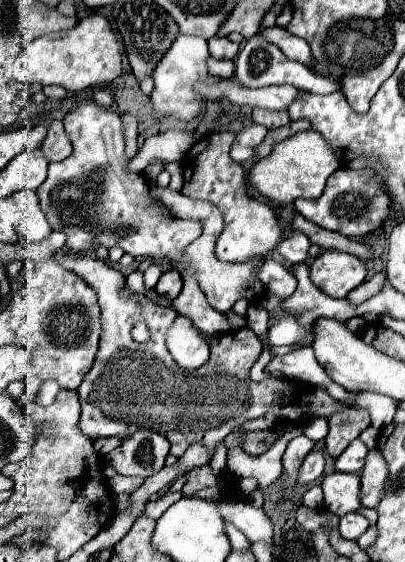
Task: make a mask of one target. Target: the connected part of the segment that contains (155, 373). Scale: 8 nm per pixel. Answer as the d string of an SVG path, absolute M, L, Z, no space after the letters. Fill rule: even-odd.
M61 249L55 255L55 261L83 277L97 291L103 319L97 359L77 389L81 403L79 427L83 435L89 435L91 439L127 439L139 429L153 429L169 439L171 455L181 457L191 443L203 443L205 447L215 449L219 441L247 419L261 417L269 411L281 421L299 421L299 417L329 417L347 407L331 399L321 387L313 389L305 383L281 379L253 383L249 379L249 369L261 355L263 345L249 327L235 331L235 335L233 331L219 335L211 347L209 361L195 371L183 371L165 345L167 329L177 317L171 307L161 307L145 297L131 295L125 289L125 277L101 259L69 255ZM139 319L149 325L151 339L147 343L135 343L131 339L131 327Z

